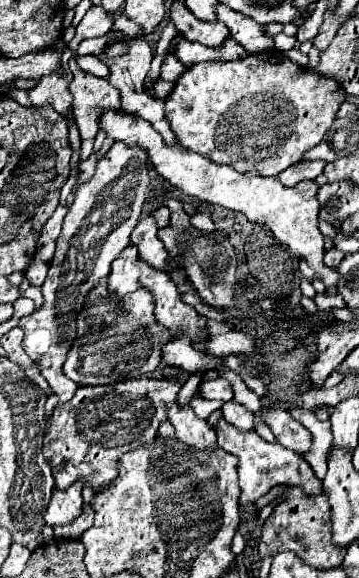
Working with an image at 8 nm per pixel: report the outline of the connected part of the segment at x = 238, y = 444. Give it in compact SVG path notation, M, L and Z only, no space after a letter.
M220 417L216 421L214 431L218 435L218 447L222 447L224 451L228 451L240 459L238 475L240 475L240 489L242 489L242 493L240 493L240 507L242 509L252 505L258 497L266 495L278 483L298 485L308 495L320 495L322 493L322 481L316 479L312 467L298 453L294 453L294 451L290 451L278 443L266 443L254 429L240 431L240 429L232 427L224 417Z

